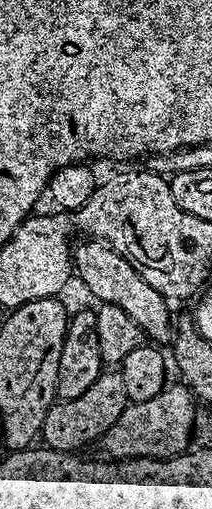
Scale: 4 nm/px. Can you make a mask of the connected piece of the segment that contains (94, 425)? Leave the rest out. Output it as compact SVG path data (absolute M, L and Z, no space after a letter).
M104 370L100 372L97 382L93 382L93 386L89 386L89 390L81 394L81 398L59 400L52 404L51 409L45 414L40 439L46 447L58 452L72 453L81 450L79 448L102 439L113 426L113 422L121 418L128 403L125 384L118 371Z

